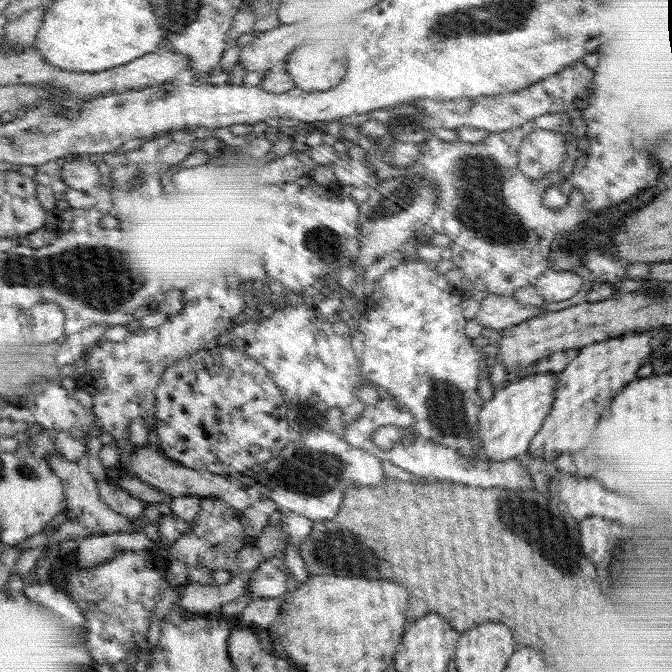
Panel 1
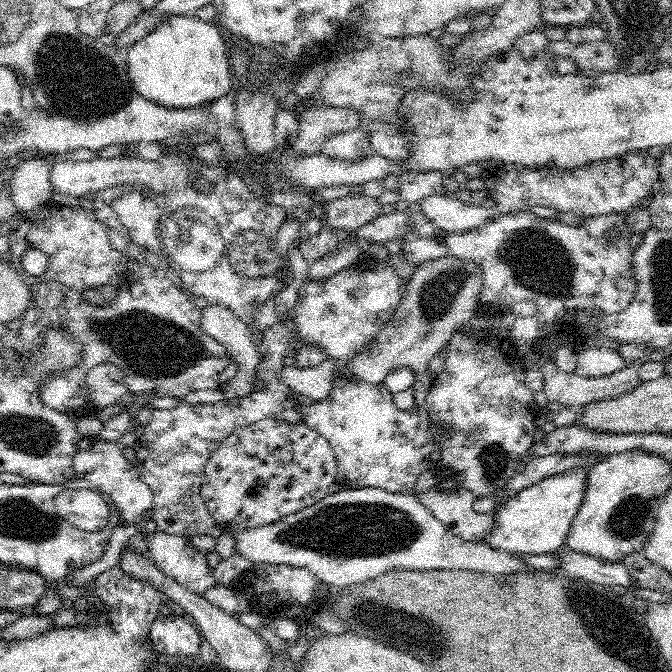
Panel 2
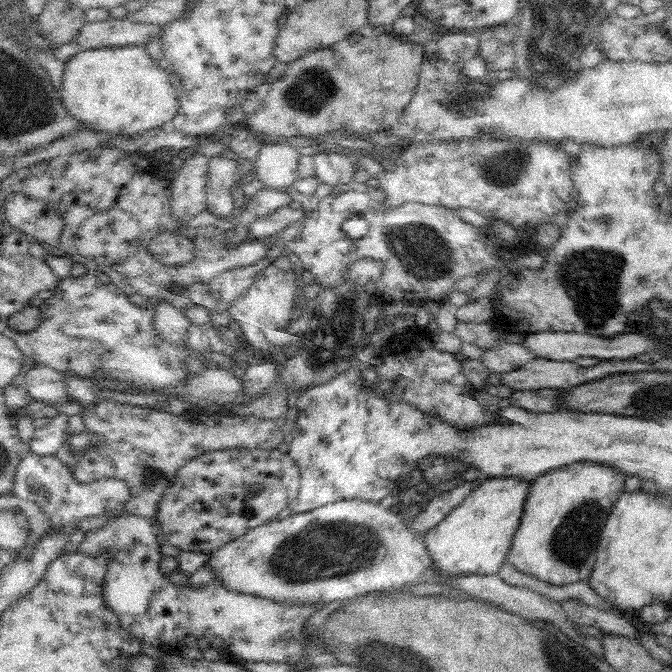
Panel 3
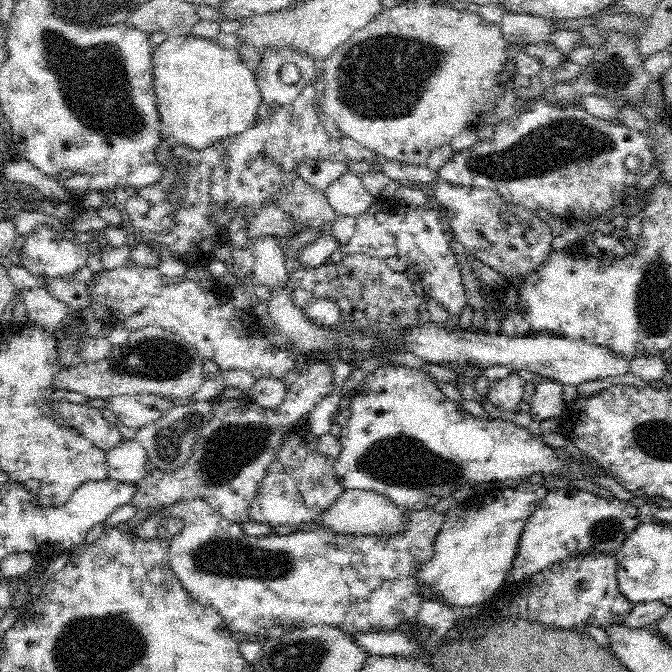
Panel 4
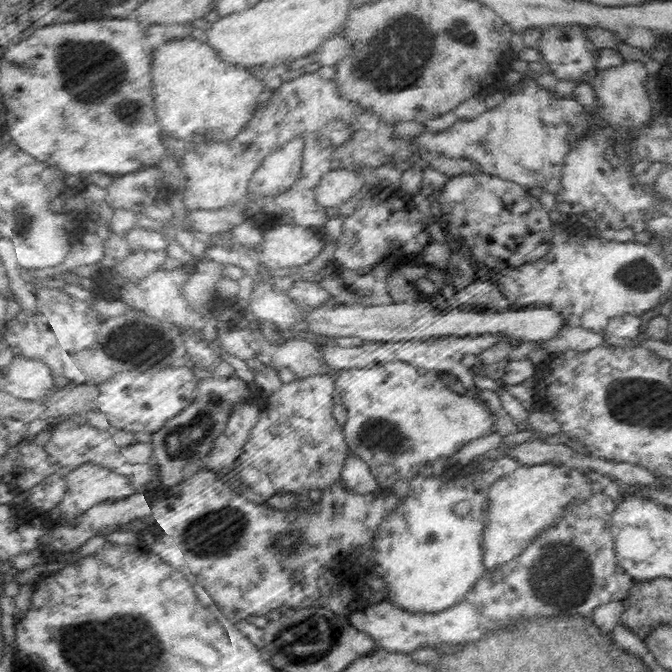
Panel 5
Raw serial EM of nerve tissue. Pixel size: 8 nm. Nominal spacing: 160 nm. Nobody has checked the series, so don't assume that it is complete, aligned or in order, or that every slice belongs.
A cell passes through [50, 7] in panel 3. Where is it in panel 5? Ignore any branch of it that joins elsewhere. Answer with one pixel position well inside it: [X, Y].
[179, 7]

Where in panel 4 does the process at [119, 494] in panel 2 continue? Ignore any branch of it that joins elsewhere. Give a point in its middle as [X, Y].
[127, 463]

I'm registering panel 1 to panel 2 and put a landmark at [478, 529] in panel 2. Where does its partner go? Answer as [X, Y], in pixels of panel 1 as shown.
[430, 461]

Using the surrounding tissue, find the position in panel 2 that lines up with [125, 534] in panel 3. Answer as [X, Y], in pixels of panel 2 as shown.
[183, 512]

